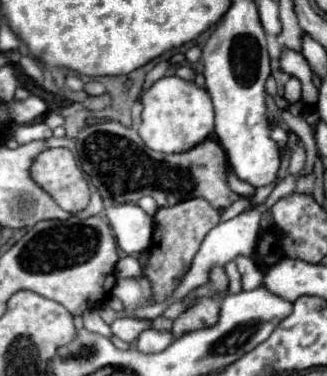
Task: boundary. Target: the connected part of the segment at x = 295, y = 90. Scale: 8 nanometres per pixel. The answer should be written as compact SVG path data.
M292 77L285 86L285 93L290 93L290 104L295 104L301 99L302 86L301 82Z

